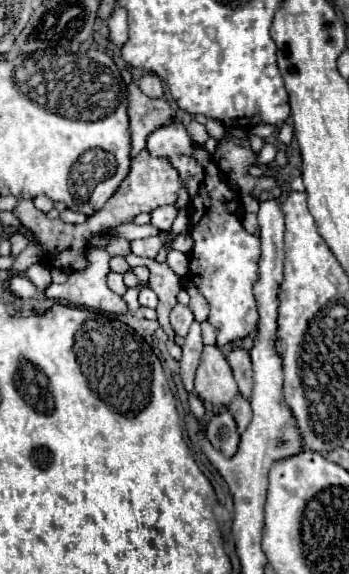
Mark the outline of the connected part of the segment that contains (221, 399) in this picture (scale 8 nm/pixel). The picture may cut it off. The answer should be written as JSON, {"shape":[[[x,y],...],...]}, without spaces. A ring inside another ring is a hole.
{"shape":[[[216,345],[204,347],[202,351],[194,389],[204,401],[212,403],[214,407],[228,405],[238,395],[238,385],[232,377],[232,369]]]}

